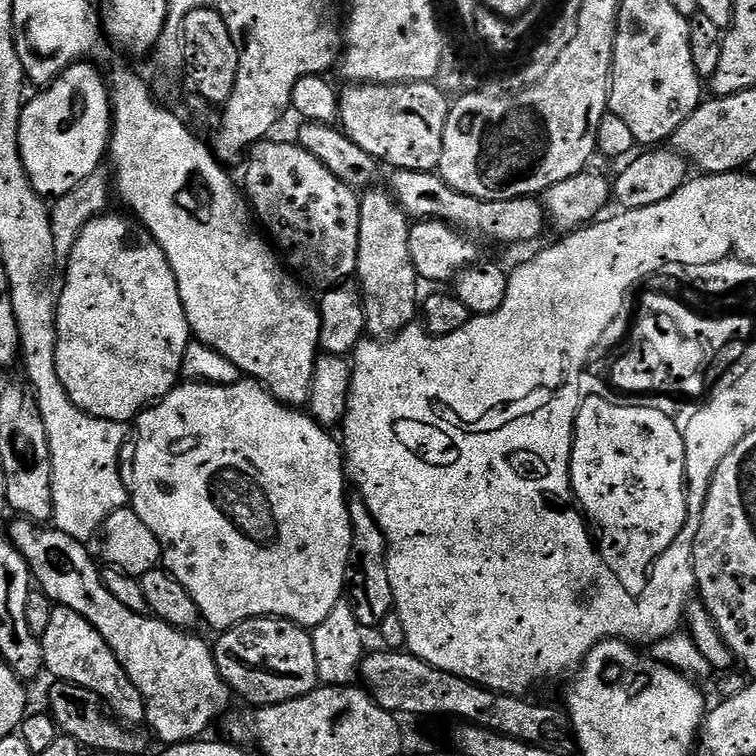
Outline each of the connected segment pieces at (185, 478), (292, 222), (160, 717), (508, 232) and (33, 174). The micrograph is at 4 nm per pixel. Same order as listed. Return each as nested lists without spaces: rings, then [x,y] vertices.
[[[244,378],[235,384],[205,384],[203,382],[180,382],[171,392],[157,400],[155,404],[144,409],[134,421],[134,440],[136,436],[136,449],[132,452],[132,476],[130,472],[130,506],[138,514],[138,518],[142,518],[142,522],[146,522],[146,526],[150,526],[150,530],[154,530],[154,538],[158,538],[160,543],[160,555],[162,557],[163,567],[169,576],[172,576],[186,590],[186,594],[190,594],[190,598],[194,598],[194,602],[198,606],[203,623],[209,624],[215,630],[223,630],[232,628],[236,624],[241,624],[244,620],[255,620],[262,616],[274,616],[282,620],[289,620],[300,625],[301,628],[313,630],[327,617],[336,604],[338,604],[346,592],[344,575],[348,569],[348,555],[350,554],[350,546],[352,545],[352,519],[348,517],[348,501],[349,497],[344,496],[344,484],[346,488],[346,465],[344,463],[344,454],[342,444],[339,439],[336,440],[331,436],[329,429],[323,424],[317,424],[307,411],[301,410],[296,406],[289,406],[280,403],[268,393],[268,389],[263,384],[251,379]]]
[[[265,138],[252,145],[247,153],[248,169],[244,172],[244,184],[242,180],[246,199],[255,219],[278,249],[283,263],[305,285],[313,284],[319,290],[335,288],[356,274],[360,196],[357,189],[346,186],[346,182],[330,174],[330,170],[326,170],[326,166],[322,166],[322,162],[318,162],[318,158],[300,147],[299,143],[283,144],[276,139]]]
[[[23,518],[13,521],[7,525],[8,537],[28,564],[31,579],[40,583],[37,584],[39,591],[46,593],[53,605],[82,614],[82,618],[102,634],[106,646],[114,650],[122,670],[126,670],[130,682],[134,682],[138,694],[142,694],[151,735],[155,739],[157,736],[164,746],[201,739],[220,714],[229,711],[230,689],[218,674],[213,645],[195,636],[195,631],[175,628],[151,615],[126,610],[126,606],[106,590],[101,565],[98,560],[96,565],[85,541],[70,538],[70,534],[62,534],[55,526],[41,526]]]
[[[396,170],[391,175],[390,191],[413,221],[441,220],[466,234],[478,238],[486,236],[502,244],[528,244],[546,229],[546,213],[539,199],[523,196],[509,200],[479,200],[454,190],[436,172]]]
[[[92,62],[72,64],[20,110],[18,142],[26,174],[39,196],[64,196],[105,163],[112,138],[109,85]]]

